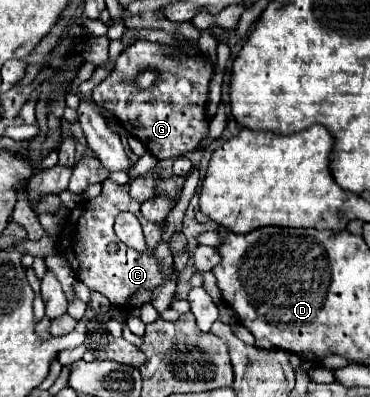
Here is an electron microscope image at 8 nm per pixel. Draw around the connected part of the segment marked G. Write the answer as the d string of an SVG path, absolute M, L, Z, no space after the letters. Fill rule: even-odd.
M136 41L126 47L116 59L116 69L94 89L94 103L108 109L112 117L136 139L140 139L146 149L160 159L176 159L182 153L194 151L202 139L206 139L206 99L208 85L212 79L212 65L206 57L190 59L180 53L180 61L164 55L166 45ZM144 69L156 69L158 81L152 89L140 91L132 85L136 73Z

